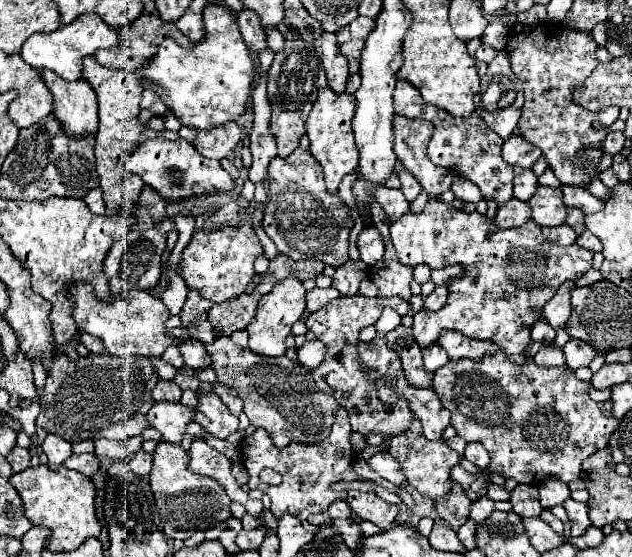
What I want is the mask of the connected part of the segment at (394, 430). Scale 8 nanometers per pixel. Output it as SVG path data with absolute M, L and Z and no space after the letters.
M353 295L353 297L337 297L333 301L329 301L325 307L311 313L305 321L307 329L313 331L317 335L317 339L323 341L327 347L326 357L322 362L324 370L321 370L321 365L313 369L313 379L317 387L321 391L327 391L327 395L335 397L337 403L349 411L353 431L359 431L363 435L369 435L369 433L397 435L397 433L407 431L409 423L413 421L413 413L407 407L407 401L403 397L393 395L391 387L387 387L387 385L381 387L379 383L373 383L373 379L367 379L357 361L355 345L359 341L359 331L367 325L373 325L381 317L383 307L387 307L387 305L391 309L395 309L399 315L409 313L409 303L399 297L385 299L385 297Z

